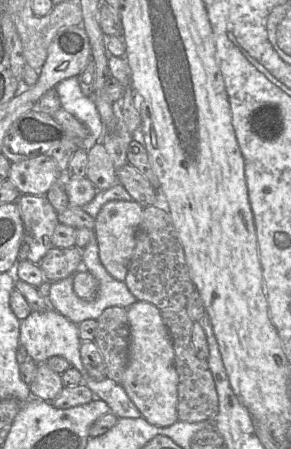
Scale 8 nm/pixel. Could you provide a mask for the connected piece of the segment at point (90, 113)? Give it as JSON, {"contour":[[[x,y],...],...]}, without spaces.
{"contour":[[[70,77],[56,85],[61,108],[75,116],[86,125],[89,137],[82,141],[82,147],[88,148],[104,135],[104,126],[94,100],[85,96],[80,88],[78,77]]]}

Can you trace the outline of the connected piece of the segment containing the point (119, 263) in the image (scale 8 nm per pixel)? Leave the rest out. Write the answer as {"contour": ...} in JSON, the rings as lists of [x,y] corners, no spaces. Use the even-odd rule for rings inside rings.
{"contour":[[[113,200],[106,203],[95,218],[94,233],[99,247],[100,261],[107,272],[118,281],[125,281],[143,209],[144,207],[134,200]]]}

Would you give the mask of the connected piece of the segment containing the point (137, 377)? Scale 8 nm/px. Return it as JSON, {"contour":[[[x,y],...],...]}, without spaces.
{"contour":[[[138,300],[127,308],[127,318],[130,346],[121,386],[150,424],[157,427],[171,426],[178,421],[178,375],[171,336],[162,320],[161,311],[149,302]]]}

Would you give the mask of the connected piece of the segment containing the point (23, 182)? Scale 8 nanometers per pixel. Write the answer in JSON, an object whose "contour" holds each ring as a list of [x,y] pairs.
{"contour":[[[44,154],[11,163],[8,179],[22,195],[46,195],[61,177],[53,157]]]}

